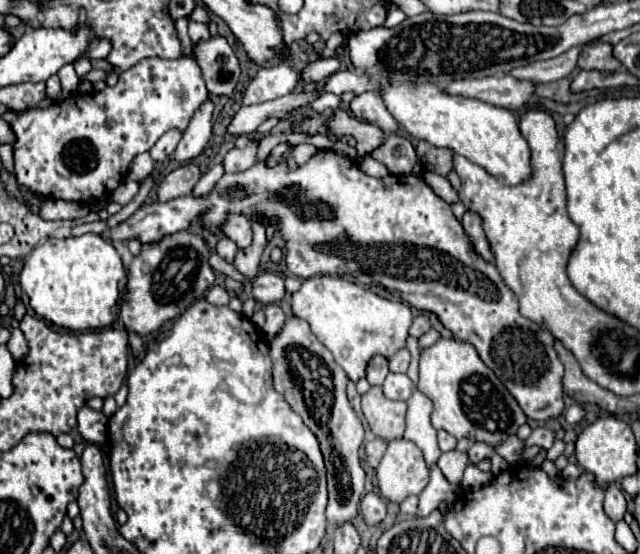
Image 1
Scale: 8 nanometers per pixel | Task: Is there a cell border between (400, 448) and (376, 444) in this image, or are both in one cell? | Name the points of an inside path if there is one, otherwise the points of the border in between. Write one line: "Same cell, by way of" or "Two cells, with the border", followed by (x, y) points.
Two cells, with the border (373, 470), (380, 464), (380, 461), (382, 460), (382, 457), (384, 456), (384, 453), (387, 449), (387, 442)

